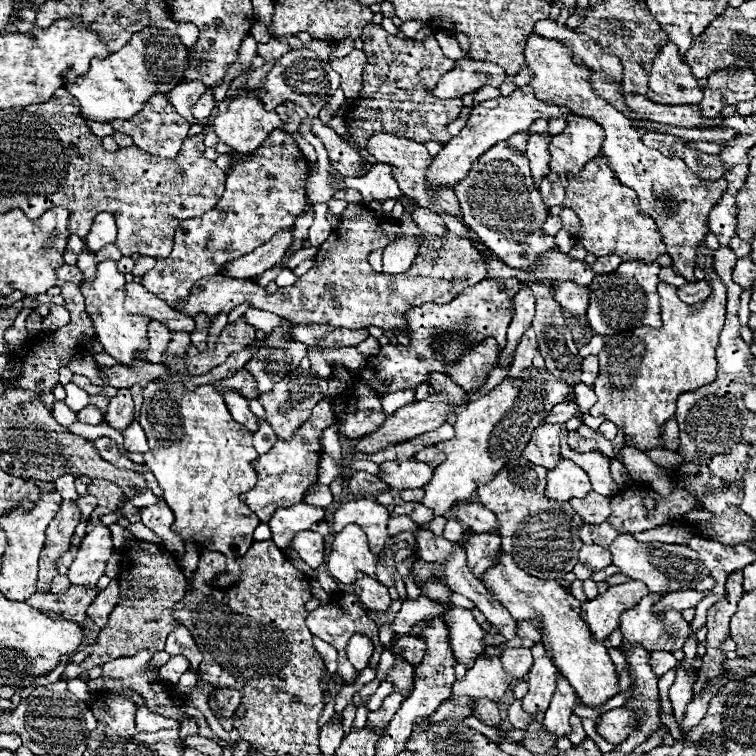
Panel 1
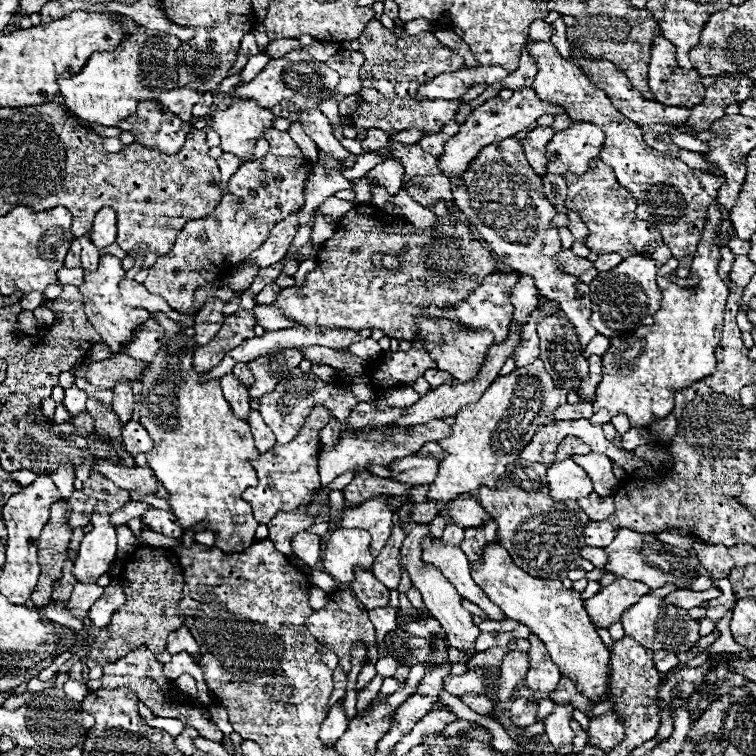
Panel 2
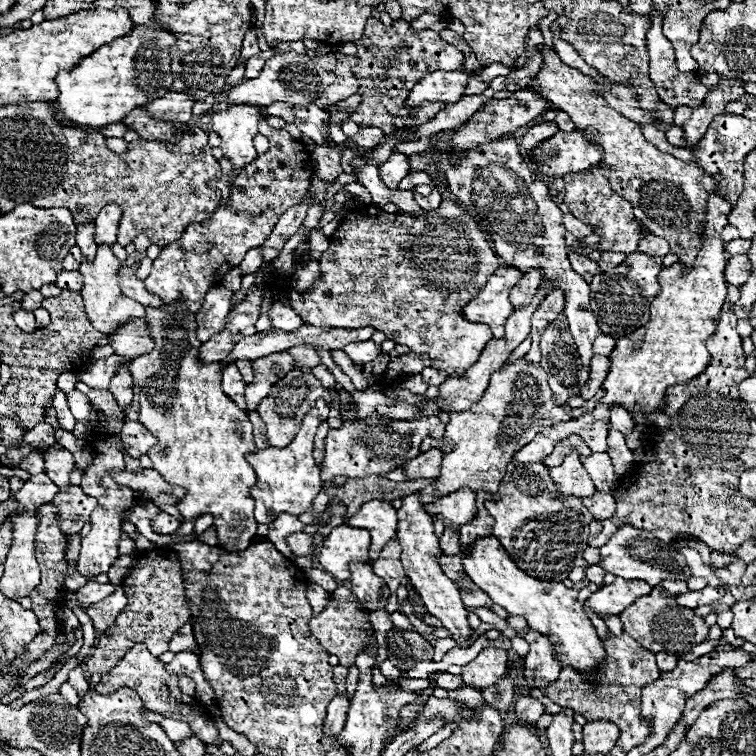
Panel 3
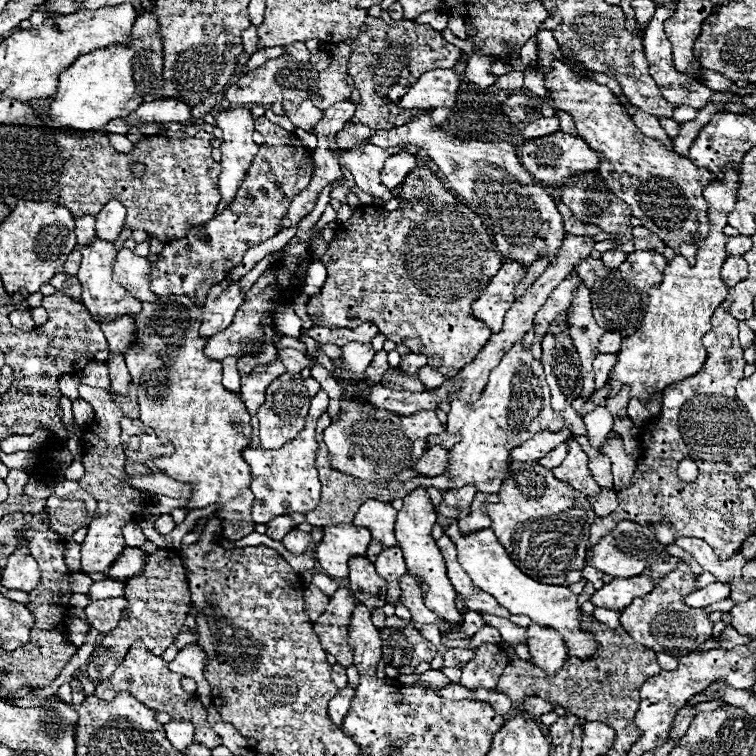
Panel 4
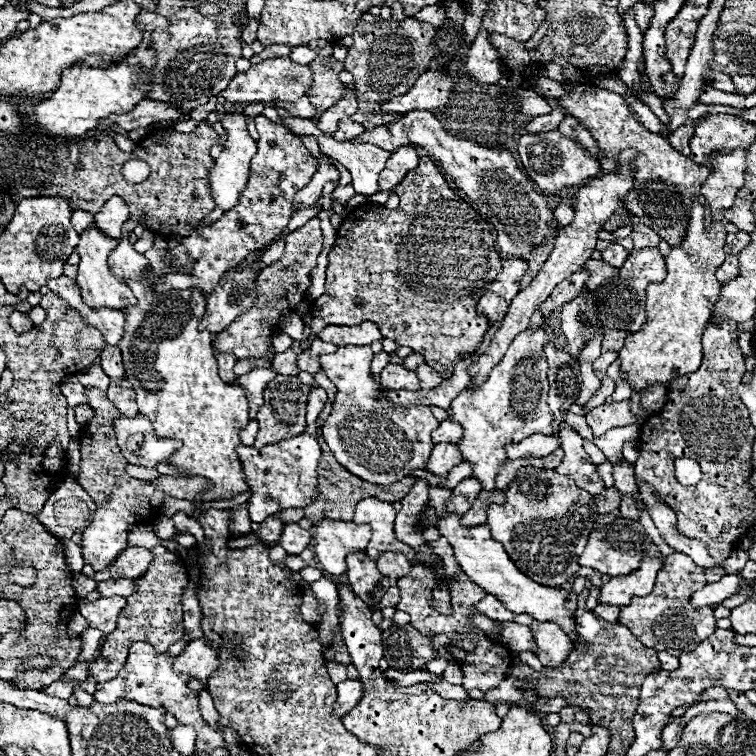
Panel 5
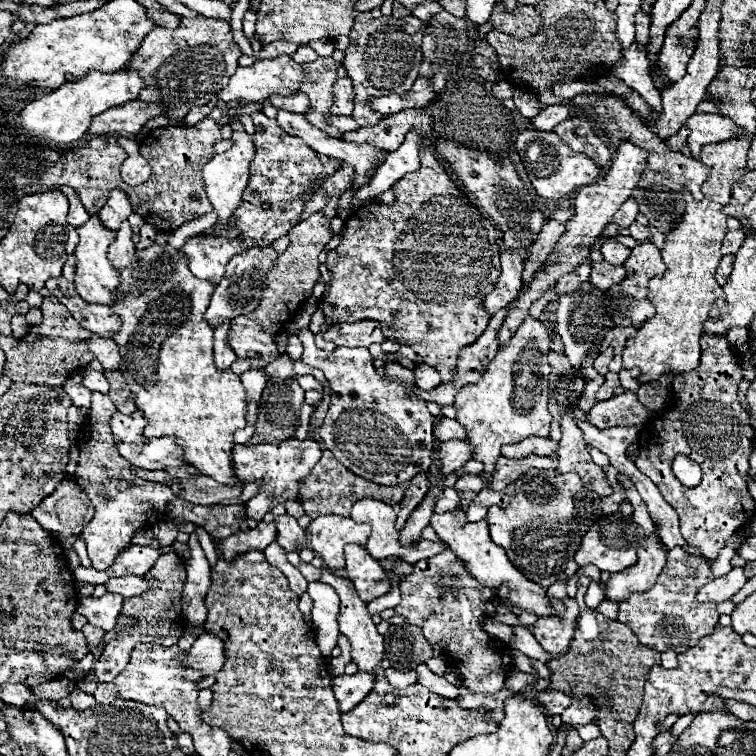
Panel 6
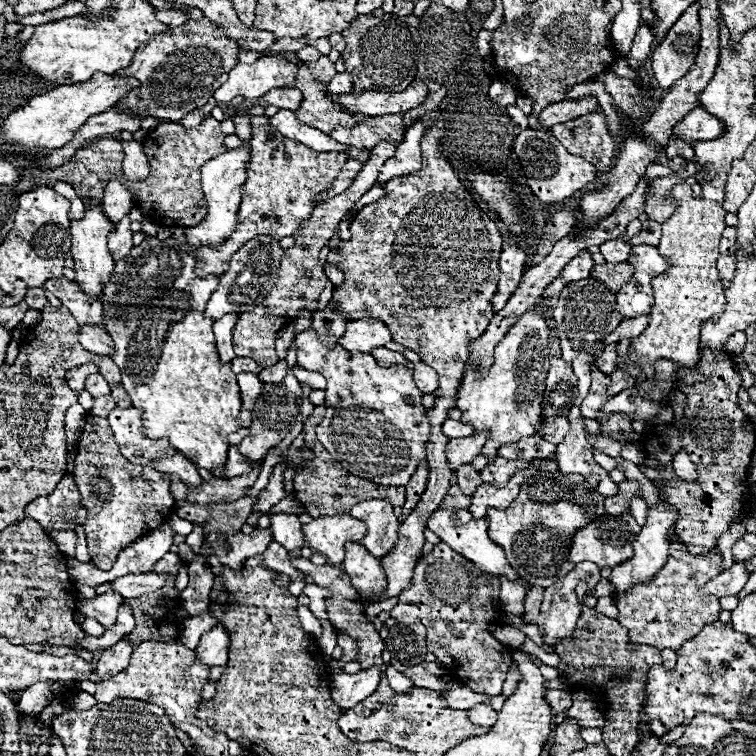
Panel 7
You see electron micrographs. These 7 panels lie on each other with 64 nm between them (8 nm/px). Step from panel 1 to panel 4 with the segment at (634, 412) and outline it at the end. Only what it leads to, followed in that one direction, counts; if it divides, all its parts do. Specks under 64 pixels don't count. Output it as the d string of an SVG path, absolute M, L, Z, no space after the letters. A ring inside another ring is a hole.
M726 170L724 172L724 182L716 180L716 182L706 186L704 198L708 202L708 226L710 226L710 232L708 232L708 236L704 240L696 238L696 244L698 244L696 264L690 266L686 258L676 254L676 258L672 262L668 262L660 286L650 288L650 304L648 304L648 312L646 312L646 318L644 318L642 326L632 336L626 336L622 340L620 350L616 352L618 360L616 360L614 368L612 368L612 376L608 378L610 394L606 398L616 396L622 390L622 386L628 386L630 388L630 398L638 398L642 404L646 404L646 402L652 400L652 396L656 392L662 392L668 384L680 382L680 380L700 372L700 368L702 368L702 364L704 364L704 360L708 356L706 348L702 346L702 336L712 328L710 320L714 316L714 310L724 302L724 298L728 294L728 286L722 282L722 276L720 276L720 268L722 268L724 260L728 258L728 254L724 252L726 236L724 236L722 228L726 226L726 214L734 208L734 202L736 202L736 180L738 180L736 174L732 170Z

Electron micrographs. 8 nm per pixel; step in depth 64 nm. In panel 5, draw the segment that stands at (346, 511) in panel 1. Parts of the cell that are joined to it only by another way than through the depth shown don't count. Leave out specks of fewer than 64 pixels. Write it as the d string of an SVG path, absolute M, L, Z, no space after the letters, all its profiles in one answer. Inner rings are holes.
M366 498L356 506L354 522L356 524L370 524L372 526L372 540L366 546L366 554L376 560L384 552L402 552L409 561L414 552L396 540L394 536L394 518L396 510L388 502L380 502L376 498Z

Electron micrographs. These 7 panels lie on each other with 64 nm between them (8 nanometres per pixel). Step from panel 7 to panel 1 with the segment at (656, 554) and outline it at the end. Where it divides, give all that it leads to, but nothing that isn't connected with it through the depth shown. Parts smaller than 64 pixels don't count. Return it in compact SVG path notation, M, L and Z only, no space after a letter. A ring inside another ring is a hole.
M630 580L626 584L612 586L596 600L582 604L582 618L586 620L592 638L604 642L620 626L620 614L640 604L648 594L650 592L644 584Z

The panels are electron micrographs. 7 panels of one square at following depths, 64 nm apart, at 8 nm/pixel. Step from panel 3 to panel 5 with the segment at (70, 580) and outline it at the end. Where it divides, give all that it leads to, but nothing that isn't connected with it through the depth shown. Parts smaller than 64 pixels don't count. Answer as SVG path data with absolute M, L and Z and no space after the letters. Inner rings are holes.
M74 574L74 580L72 580L72 588L76 590L78 596L86 596L90 594L94 588L96 588L96 582L84 574Z

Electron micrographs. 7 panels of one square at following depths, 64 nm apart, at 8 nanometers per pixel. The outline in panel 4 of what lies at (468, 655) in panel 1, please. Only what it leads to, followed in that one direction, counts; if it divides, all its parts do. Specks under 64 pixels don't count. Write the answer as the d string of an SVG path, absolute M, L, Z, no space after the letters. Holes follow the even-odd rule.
M416 488L414 492L410 492L404 498L404 506L398 512L396 518L396 540L398 546L404 550L404 560L406 560L406 568L408 572L416 578L416 582L422 588L424 594L424 604L438 614L438 618L446 620L448 624L452 624L454 632L462 632L462 624L464 624L464 614L456 608L456 590L450 584L450 578L446 576L446 566L444 566L444 558L436 546L436 540L432 538L432 526L436 524L436 512L432 502L426 496L426 488Z

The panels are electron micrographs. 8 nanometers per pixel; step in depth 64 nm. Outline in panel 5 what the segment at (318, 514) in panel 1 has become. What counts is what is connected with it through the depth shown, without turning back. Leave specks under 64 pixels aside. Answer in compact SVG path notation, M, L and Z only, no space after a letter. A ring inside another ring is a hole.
M268 518L260 524L260 530L256 532L266 544L270 542L278 542L280 536L282 536L282 528L284 528L284 522L280 518Z

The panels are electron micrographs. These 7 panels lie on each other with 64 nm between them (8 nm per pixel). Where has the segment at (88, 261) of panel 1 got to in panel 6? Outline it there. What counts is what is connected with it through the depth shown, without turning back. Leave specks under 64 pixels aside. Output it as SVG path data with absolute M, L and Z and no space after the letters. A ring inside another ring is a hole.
M60 188L66 196L68 196L68 200L70 200L70 212L68 212L68 222L72 224L72 226L78 226L78 224L84 224L84 220L88 220L88 212L84 210L84 206L80 204L80 198L72 192L72 188Z

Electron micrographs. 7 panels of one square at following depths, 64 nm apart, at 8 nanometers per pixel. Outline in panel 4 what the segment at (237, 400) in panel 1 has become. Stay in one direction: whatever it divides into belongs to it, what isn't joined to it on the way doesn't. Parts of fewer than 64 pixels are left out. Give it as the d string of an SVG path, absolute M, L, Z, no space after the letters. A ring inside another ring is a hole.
M234 356L224 358L222 366L224 366L224 378L222 378L224 388L228 388L228 390L236 392L236 396L240 396L240 374L236 368L236 358Z

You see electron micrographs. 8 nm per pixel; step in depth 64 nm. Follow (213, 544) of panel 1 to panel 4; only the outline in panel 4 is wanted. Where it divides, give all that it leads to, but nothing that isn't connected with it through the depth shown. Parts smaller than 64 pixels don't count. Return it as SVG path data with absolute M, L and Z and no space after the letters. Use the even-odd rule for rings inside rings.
M166 296L164 302L160 300L160 302L150 302L150 304L146 302L146 304L142 304L142 312L136 314L136 330L138 330L136 338L138 338L138 342L124 354L124 358L126 358L128 370L130 370L130 374L132 374L132 384L138 386L140 420L144 420L144 424L148 424L150 428L154 428L154 430L156 430L156 436L158 436L164 444L170 442L170 444L174 446L174 450L176 450L174 454L168 456L168 460L154 460L154 464L156 464L166 476L174 478L176 482L184 482L184 484L190 484L190 486L192 486L192 498L190 498L188 504L184 506L186 512L198 510L198 508L206 508L206 506L214 504L214 506L216 506L216 516L218 516L218 520L220 520L220 524L222 524L222 540L236 542L236 540L242 540L242 538L248 536L248 534L252 534L252 532L254 532L254 526L256 526L254 520L252 520L252 500L254 500L254 496L252 496L252 492L250 492L250 488L248 488L252 472L248 472L248 464L244 464L244 458L240 456L240 452L242 452L246 446L250 446L252 426L250 426L250 414L246 412L244 402L242 402L234 392L228 392L228 390L220 384L220 380L222 380L222 364L220 364L218 360L210 360L210 358L204 354L206 338L202 338L202 336L198 334L200 316L202 316L202 308L194 306L194 304L190 302L190 298L186 298L186 296Z

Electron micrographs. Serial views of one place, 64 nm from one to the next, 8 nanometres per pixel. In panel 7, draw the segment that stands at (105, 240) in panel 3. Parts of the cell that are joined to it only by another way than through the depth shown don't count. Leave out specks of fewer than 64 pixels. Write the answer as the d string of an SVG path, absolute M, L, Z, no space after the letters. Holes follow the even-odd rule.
M110 180L104 190L104 206L102 206L106 218L112 224L116 224L116 220L120 220L120 216L128 214L132 208L134 208L134 202L128 188L124 188L120 180Z

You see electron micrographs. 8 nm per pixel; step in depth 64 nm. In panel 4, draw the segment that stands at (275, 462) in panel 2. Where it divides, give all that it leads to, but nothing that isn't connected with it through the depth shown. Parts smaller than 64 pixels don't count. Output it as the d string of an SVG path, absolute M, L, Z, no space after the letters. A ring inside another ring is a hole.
M320 390L312 398L312 406L306 416L306 426L300 430L300 434L284 444L280 450L262 450L262 448L246 448L242 452L244 460L252 468L252 484L250 490L254 492L254 508L252 508L252 518L256 524L266 524L268 520L274 520L280 514L288 512L300 512L306 514L308 510L316 508L320 502L320 482L318 482L318 472L314 466L314 454L316 454L316 440L314 440L314 430L320 414L327 411L329 398L327 394Z

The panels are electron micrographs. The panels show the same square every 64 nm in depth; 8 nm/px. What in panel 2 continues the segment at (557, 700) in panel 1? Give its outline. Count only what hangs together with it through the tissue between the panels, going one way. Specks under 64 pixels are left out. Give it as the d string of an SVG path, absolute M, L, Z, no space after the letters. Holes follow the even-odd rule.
M554 704L554 712L548 714L544 718L544 728L546 734L550 738L550 744L558 750L564 744L572 744L574 732L570 728L570 720L572 720L572 704Z

